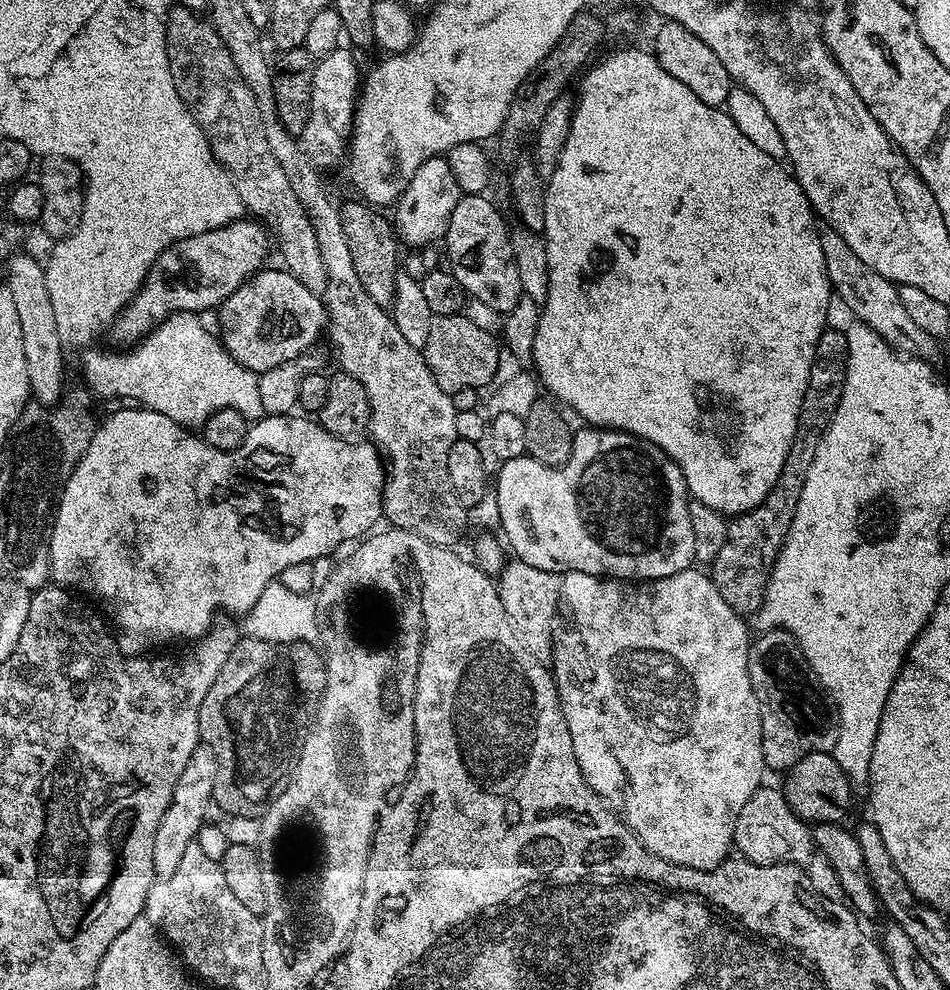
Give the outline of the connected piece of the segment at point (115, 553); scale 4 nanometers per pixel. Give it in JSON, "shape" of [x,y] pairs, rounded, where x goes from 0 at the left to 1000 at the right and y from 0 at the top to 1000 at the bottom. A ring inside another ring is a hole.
{"shape":[[[151,410],[143,413],[122,412],[119,417],[119,420],[104,425],[91,459],[86,459],[82,471],[76,476],[63,498],[59,526],[55,529],[51,577],[54,589],[81,599],[98,598],[109,609],[111,616],[122,629],[122,649],[133,663],[155,660],[163,656],[160,655],[163,651],[175,649],[180,642],[185,646],[205,647],[224,633],[231,614],[237,614],[240,617],[237,619],[240,620],[260,620],[267,608],[272,608],[276,596],[280,596],[280,592],[287,589],[303,572],[314,568],[336,567],[336,562],[352,557],[365,545],[378,546],[399,530],[396,528],[401,528],[406,473],[396,449],[391,446],[375,448],[379,446],[372,446],[360,440],[348,440],[346,436],[337,434],[334,435],[334,440],[282,440],[275,448],[259,446],[246,455],[235,457],[221,452],[205,435],[175,422],[175,418],[166,418]],[[278,457],[282,457],[282,473],[278,473]]]}

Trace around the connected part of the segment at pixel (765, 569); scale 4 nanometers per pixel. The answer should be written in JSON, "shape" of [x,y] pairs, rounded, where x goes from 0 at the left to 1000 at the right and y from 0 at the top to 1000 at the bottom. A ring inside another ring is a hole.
{"shape":[[[868,333],[863,339],[859,365],[853,374],[853,386],[844,402],[842,429],[832,451],[832,459],[827,459],[827,471],[821,480],[820,490],[805,503],[803,509],[782,517],[767,528],[764,547],[749,565],[747,581],[774,618],[794,620],[799,616],[808,591],[808,582],[813,579],[813,570],[819,564],[825,543],[829,540],[832,527],[836,527],[836,515],[840,511],[848,479],[857,467],[857,455],[861,455],[861,446],[872,433],[872,427],[878,422],[886,402],[892,377],[893,340],[887,334],[884,335]]]}

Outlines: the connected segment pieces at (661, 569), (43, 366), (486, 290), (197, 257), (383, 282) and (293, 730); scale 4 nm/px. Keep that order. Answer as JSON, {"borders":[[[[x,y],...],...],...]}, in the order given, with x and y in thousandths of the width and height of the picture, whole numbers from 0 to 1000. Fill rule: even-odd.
{"borders":[[[[611,430],[606,432],[602,441],[602,458],[600,463],[589,472],[573,470],[561,463],[546,465],[532,465],[525,470],[526,478],[520,481],[520,508],[524,511],[526,520],[524,532],[531,536],[529,544],[534,553],[539,553],[538,561],[542,565],[554,568],[566,576],[575,576],[593,580],[595,578],[612,578],[622,582],[634,582],[654,588],[685,588],[696,586],[702,582],[714,580],[718,576],[729,573],[733,561],[731,560],[731,535],[726,532],[726,504],[724,493],[720,490],[720,480],[716,473],[693,451],[672,442],[665,436],[648,436],[645,432],[631,430]]],[[[28,257],[7,260],[8,291],[23,329],[24,357],[27,360],[27,376],[31,379],[31,394],[37,407],[58,410],[64,407],[67,396],[67,368],[69,353],[63,348],[63,334],[59,324],[59,310],[53,305],[53,293],[48,293],[46,267]]],[[[509,196],[485,197],[474,218],[465,249],[472,254],[471,270],[489,296],[496,302],[512,305],[512,309],[520,309],[520,313],[534,317],[545,308],[552,294],[549,285],[545,285],[545,269],[539,260],[537,229],[513,200]]],[[[254,220],[229,232],[217,232],[217,236],[204,236],[200,240],[192,240],[191,243],[183,244],[160,267],[143,298],[118,324],[116,338],[118,337],[124,346],[139,349],[151,343],[156,336],[164,332],[164,328],[183,315],[208,316],[218,311],[231,312],[234,304],[242,301],[242,297],[246,297],[251,289],[258,287],[264,279],[279,270],[282,242],[284,246],[284,235],[277,226],[265,220]]],[[[374,204],[375,206],[361,207],[358,210],[358,218],[362,222],[362,231],[364,232],[364,244],[368,244],[368,257],[373,261],[373,274],[377,276],[377,282],[381,284],[381,289],[398,309],[405,313],[412,312],[417,304],[417,281],[419,272],[417,272],[417,251],[419,252],[419,239],[412,221],[403,218],[403,213],[397,212],[385,204]]],[[[266,642],[254,644],[248,649],[246,657],[238,665],[238,673],[229,677],[229,685],[217,697],[217,705],[213,705],[213,713],[208,721],[208,733],[211,734],[211,746],[225,762],[227,777],[225,778],[225,798],[223,807],[226,815],[232,815],[240,824],[268,824],[273,825],[281,817],[284,809],[289,805],[293,797],[304,787],[305,781],[312,775],[312,766],[318,751],[318,744],[323,740],[333,722],[333,715],[343,693],[345,679],[341,675],[341,665],[336,654],[327,651],[293,651],[288,646],[273,646]]]]}

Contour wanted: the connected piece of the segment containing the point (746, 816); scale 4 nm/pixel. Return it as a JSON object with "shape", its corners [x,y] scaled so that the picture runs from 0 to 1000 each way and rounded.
{"shape":[[[801,794],[781,814],[775,827],[771,852],[780,866],[795,873],[836,873],[851,875],[857,864],[852,833],[836,822],[820,795]]]}

